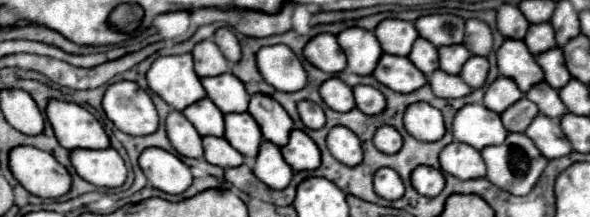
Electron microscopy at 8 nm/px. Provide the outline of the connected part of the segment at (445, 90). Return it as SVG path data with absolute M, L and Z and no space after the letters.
M442 69L430 73L428 83L430 83L434 95L442 97L442 99L458 99L458 97L464 97L472 91L458 75L450 75Z

